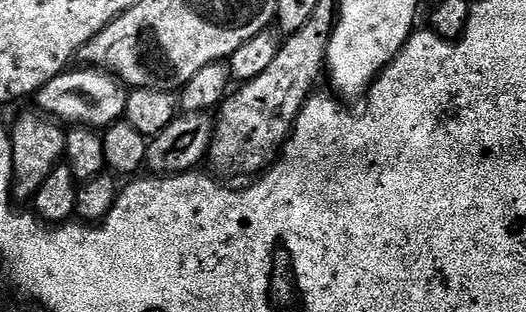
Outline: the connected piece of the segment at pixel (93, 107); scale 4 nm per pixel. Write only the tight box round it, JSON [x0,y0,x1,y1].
[36,69,127,132]

